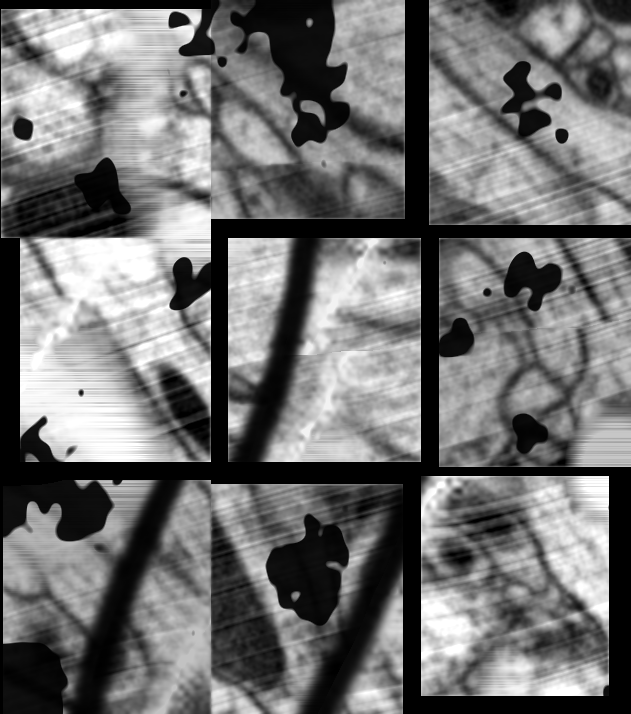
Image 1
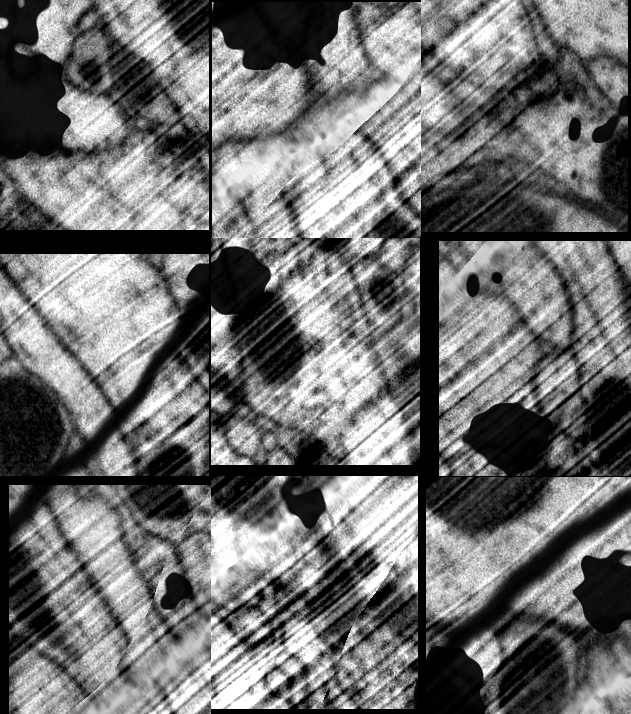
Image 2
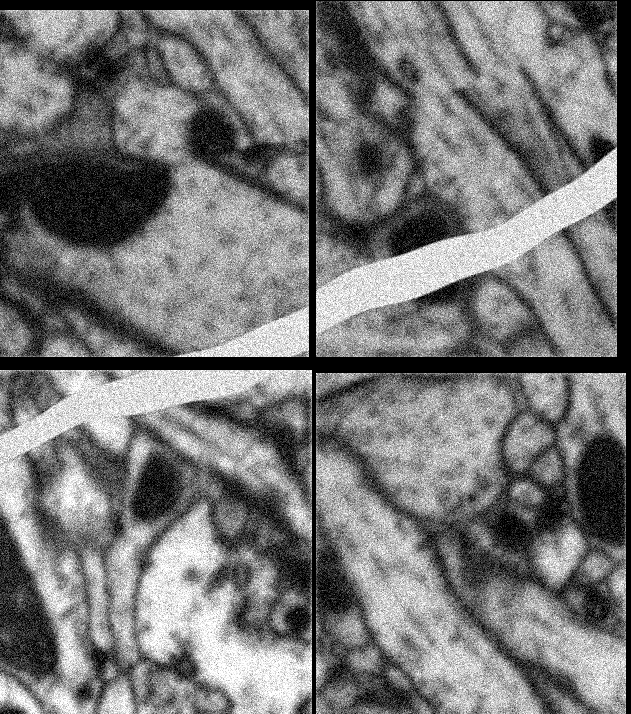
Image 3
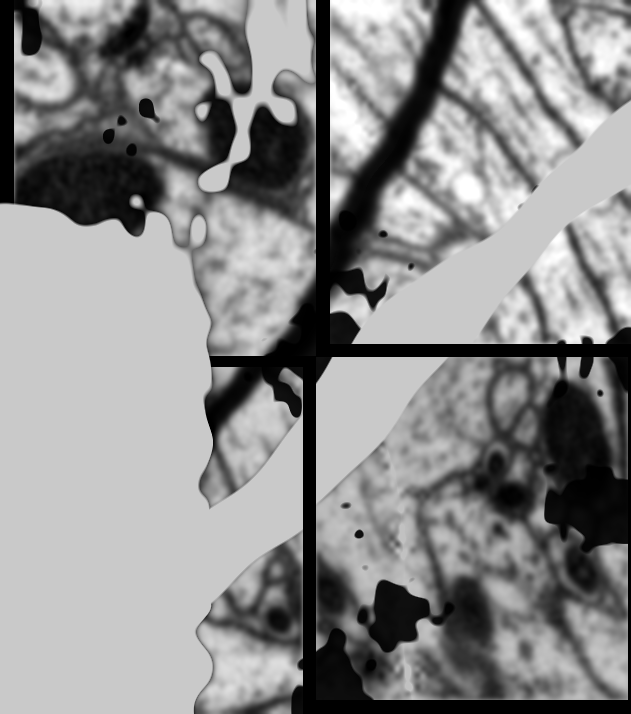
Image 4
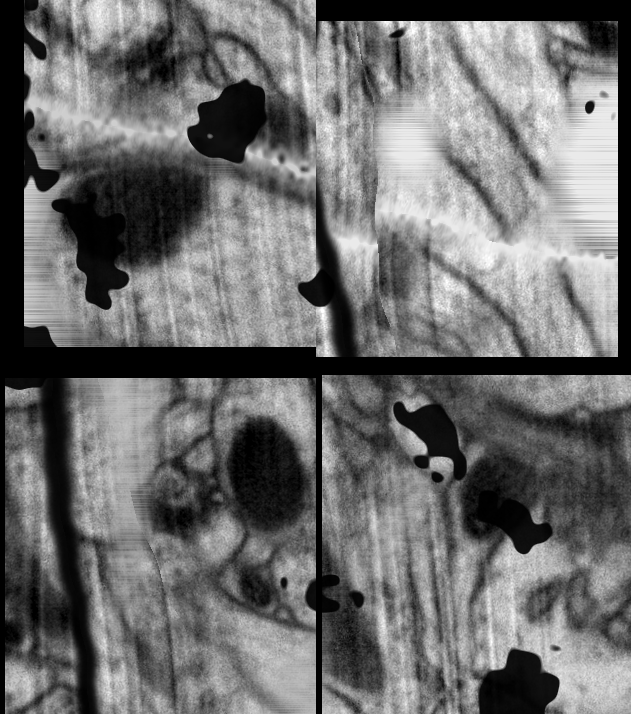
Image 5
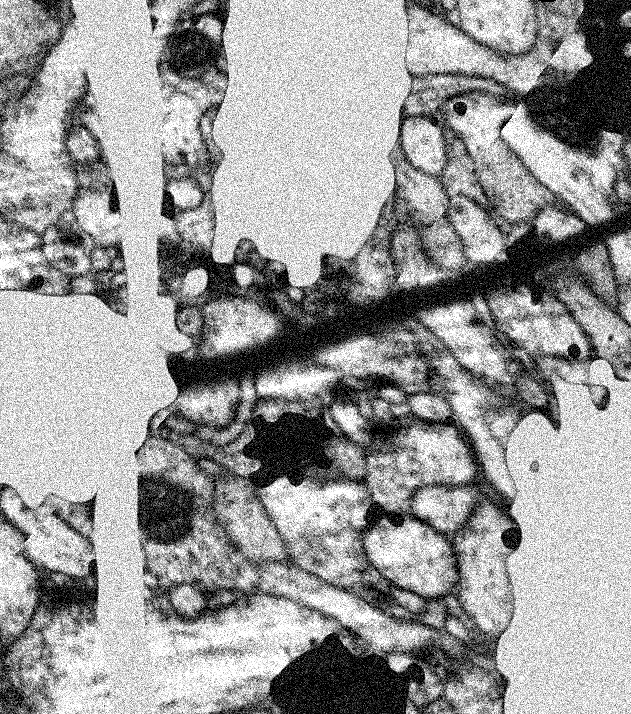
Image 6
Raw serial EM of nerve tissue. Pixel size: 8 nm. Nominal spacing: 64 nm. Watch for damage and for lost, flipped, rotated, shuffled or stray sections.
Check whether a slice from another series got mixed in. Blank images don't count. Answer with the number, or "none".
6

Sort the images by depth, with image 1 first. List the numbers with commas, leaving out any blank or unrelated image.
1, 3, 5, 4, 2

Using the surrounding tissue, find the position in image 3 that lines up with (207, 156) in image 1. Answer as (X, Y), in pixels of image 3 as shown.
(179, 129)

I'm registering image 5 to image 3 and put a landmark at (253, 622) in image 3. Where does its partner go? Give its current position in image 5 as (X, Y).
(590, 637)

